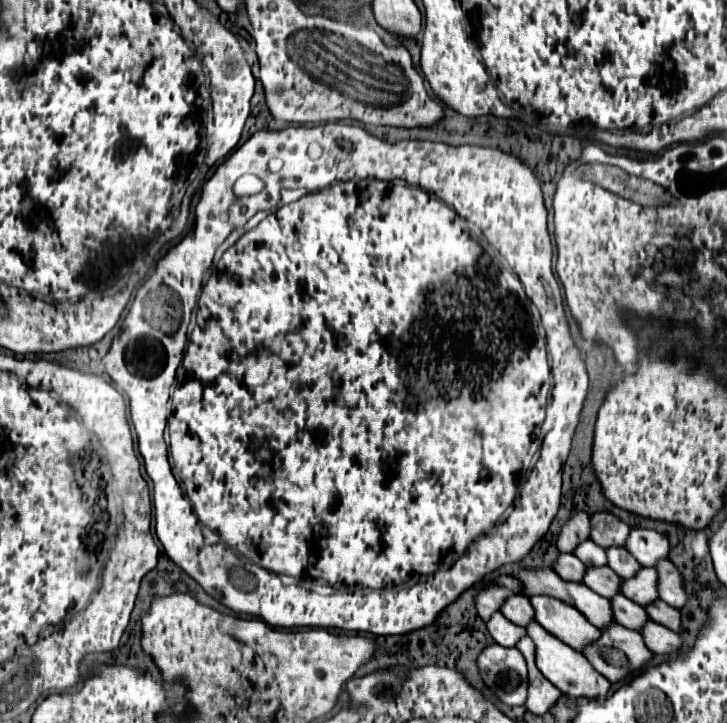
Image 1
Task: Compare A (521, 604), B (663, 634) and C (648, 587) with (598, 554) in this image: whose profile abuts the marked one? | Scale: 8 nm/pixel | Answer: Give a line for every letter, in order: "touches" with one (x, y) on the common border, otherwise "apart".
A: apart
B: apart
C: apart

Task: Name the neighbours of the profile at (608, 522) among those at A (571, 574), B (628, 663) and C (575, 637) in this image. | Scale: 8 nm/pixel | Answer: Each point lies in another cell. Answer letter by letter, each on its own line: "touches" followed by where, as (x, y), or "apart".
A: apart
B: apart
C: apart

